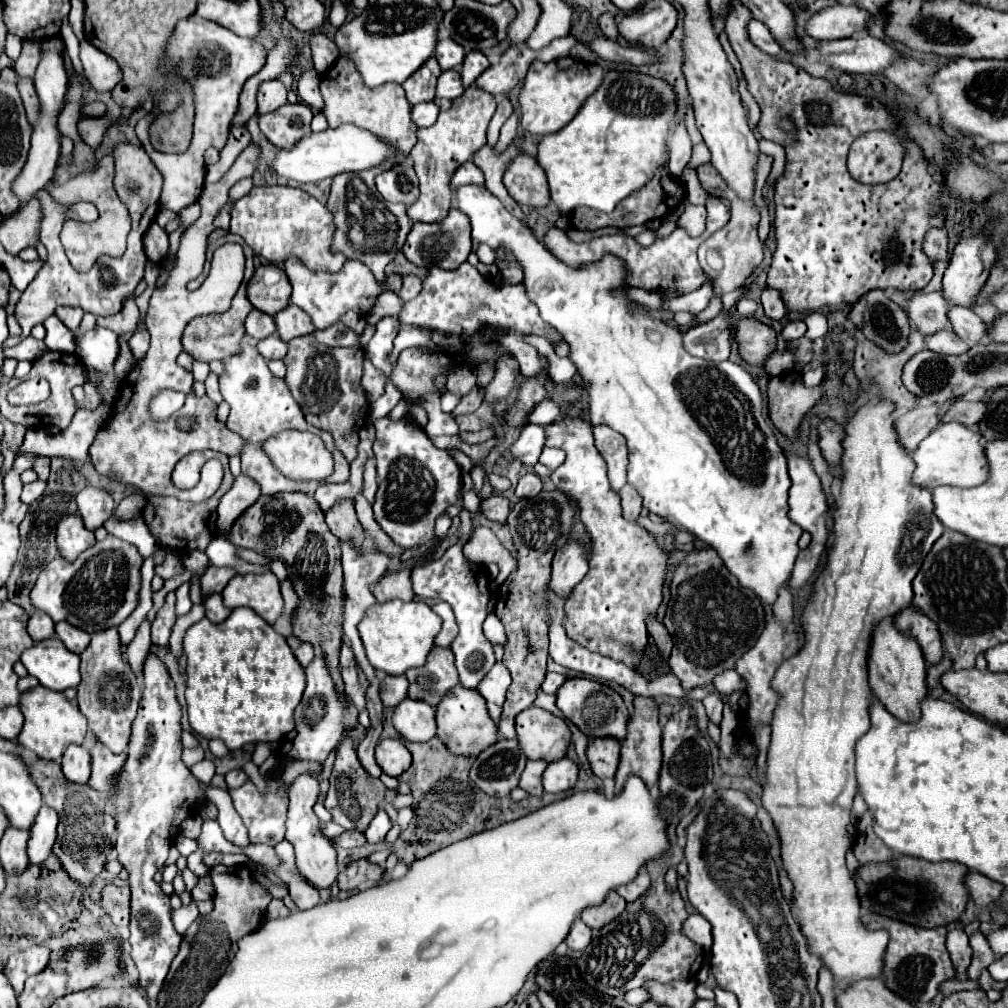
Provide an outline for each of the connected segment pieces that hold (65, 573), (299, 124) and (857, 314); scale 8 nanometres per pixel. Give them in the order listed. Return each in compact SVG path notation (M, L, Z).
M106 535L104 541L80 553L74 561L66 561L64 557L52 559L34 583L30 599L36 609L48 613L56 623L68 621L90 635L118 627L138 607L142 561L144 557L134 545Z
M284 103L272 113L260 115L258 125L276 147L292 147L300 137L310 133L312 109L306 103Z
M880 289L862 295L852 307L850 319L868 341L886 353L900 353L908 345L908 315Z

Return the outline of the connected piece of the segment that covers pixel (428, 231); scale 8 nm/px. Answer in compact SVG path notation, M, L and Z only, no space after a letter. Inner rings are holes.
M450 209L448 217L442 223L414 223L402 251L408 257L408 261L412 261L416 267L424 267L424 269L428 269L428 267L442 267L442 269L460 267L472 251L470 221L466 219L466 213L462 213L458 209Z

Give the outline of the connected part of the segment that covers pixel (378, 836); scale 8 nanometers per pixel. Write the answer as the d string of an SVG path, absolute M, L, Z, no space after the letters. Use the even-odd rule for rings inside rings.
M380 809L378 813L376 813L376 817L370 821L370 825L368 825L368 829L366 829L366 841L368 843L380 843L380 841L384 841L384 837L386 837L386 833L390 831L390 819L388 819L388 815L386 815L386 811L384 809Z

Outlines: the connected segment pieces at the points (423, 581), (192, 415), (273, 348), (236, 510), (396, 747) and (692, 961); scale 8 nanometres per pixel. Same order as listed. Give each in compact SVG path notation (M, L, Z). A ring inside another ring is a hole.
M462 509L456 545L452 545L440 559L434 559L424 567L416 567L412 571L412 585L414 585L414 593L418 597L440 599L440 601L450 603L450 607L454 609L456 623L458 623L460 631L456 635L456 639L452 641L450 649L456 655L456 669L460 675L460 683L468 689L476 689L480 679L492 669L496 659L494 659L492 643L482 633L482 623L486 619L486 603L490 599L488 571L484 565L470 563L462 553L466 541L470 539L470 533L472 533L472 515L466 509Z
M180 243L180 249L176 253L176 267L170 273L168 285L164 289L156 289L150 299L150 309L146 315L146 327L150 331L150 349L144 359L136 363L136 367L130 371L130 375L120 383L118 397L114 401L114 411L110 419L100 427L96 433L94 445L90 447L90 463L94 469L110 477L118 483L134 485L142 493L150 495L174 495L178 493L178 487L172 483L172 469L178 463L180 457L188 455L190 451L202 451L202 449L214 449L226 455L240 455L242 439L226 431L226 425L216 419L216 403L208 397L196 397L192 391L194 377L186 369L182 369L176 363L176 357L182 351L182 331L190 319L196 315L210 315L210 313L224 313L230 307L230 301L234 299L242 275L244 275L244 253L242 247L236 243L226 243L224 247L218 247L214 251L212 269L202 283L200 289L188 291L186 283L190 281L190 275L194 275L194 267L190 261L192 245ZM160 389L174 389L186 393L186 405L176 413L176 417L170 417L164 423L154 423L148 417L148 403ZM180 419L192 419L194 425L190 431L180 429Z
M272 335L272 337L266 337L266 339L258 341L256 347L258 347L260 355L262 355L266 361L270 361L270 359L282 359L282 357L286 355L286 351L288 351L286 343L284 343L278 335Z
M244 473L234 479L232 489L220 499L218 503L218 529L220 533L226 533L226 529L232 527L234 519L250 507L260 497L260 487L254 483L254 479L248 479Z
M382 739L376 747L376 763L386 775L400 777L412 763L410 751L398 739Z
M682 813L668 815L668 841L670 847L658 859L646 863L646 869L652 877L650 889L626 905L626 911L612 923L602 929L594 929L592 943L584 949L584 955L578 959L578 969L582 979L604 995L622 997L630 989L642 987L648 981L670 983L670 981L688 981L694 979L700 965L704 963L704 949L692 943L682 935L682 923L688 913L678 891L666 887L666 871L676 867L682 859L682 849L676 845L676 827Z

